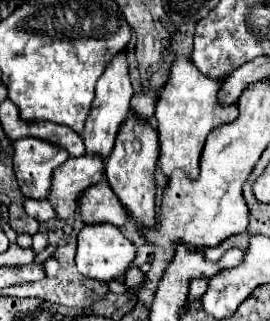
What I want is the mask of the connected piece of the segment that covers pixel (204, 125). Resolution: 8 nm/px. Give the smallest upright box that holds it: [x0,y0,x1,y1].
[155,54,237,178]

